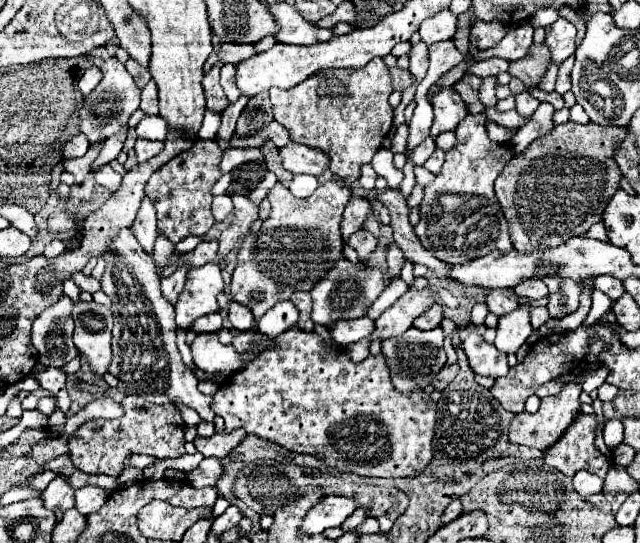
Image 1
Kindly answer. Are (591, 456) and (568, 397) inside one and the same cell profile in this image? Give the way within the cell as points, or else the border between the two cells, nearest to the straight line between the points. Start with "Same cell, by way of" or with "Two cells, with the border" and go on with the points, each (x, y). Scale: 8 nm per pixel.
Two cells, with the border (543, 452), (560, 439), (562, 433), (569, 429), (569, 426), (573, 424), (573, 420), (581, 412)

